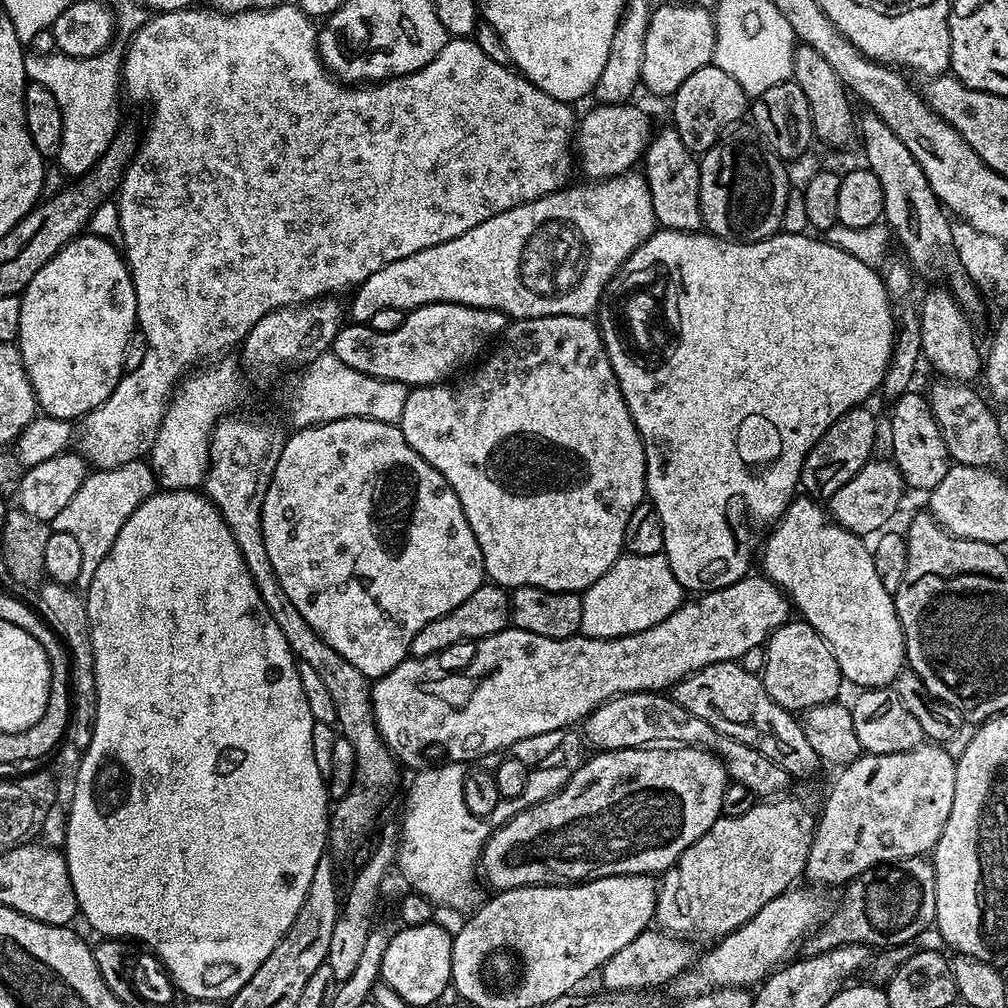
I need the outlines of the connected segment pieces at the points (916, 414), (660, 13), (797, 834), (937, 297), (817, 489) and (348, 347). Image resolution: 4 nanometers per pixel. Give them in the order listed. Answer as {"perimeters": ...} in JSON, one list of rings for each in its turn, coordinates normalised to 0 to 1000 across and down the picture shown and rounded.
{"perimeters":[[[[902,387],[889,397],[884,398],[885,405],[885,449],[884,455],[897,474],[902,485],[917,484],[924,486],[938,474],[942,463],[940,443],[935,435],[935,427],[925,410],[925,404],[916,392]]],[[[651,4],[647,9],[647,17],[641,26],[641,42],[637,46],[637,73],[635,82],[644,87],[651,95],[666,96],[688,73],[688,69],[698,67],[706,63],[708,42],[710,41],[710,18],[694,4]]],[[[778,789],[747,797],[740,808],[715,810],[658,866],[649,910],[654,924],[680,935],[713,934],[798,869],[811,811],[796,791]]],[[[932,284],[926,290],[917,294],[917,299],[912,299],[913,330],[915,331],[915,353],[918,358],[925,360],[925,365],[938,377],[946,377],[949,381],[960,381],[964,376],[971,374],[974,369],[974,345],[968,342],[968,335],[964,331],[964,321],[955,306],[939,285]]],[[[861,403],[845,406],[831,419],[827,419],[827,423],[823,423],[823,427],[819,427],[819,431],[812,435],[812,438],[808,438],[794,467],[793,483],[797,487],[799,484],[803,493],[823,494],[831,486],[835,486],[835,482],[839,482],[839,478],[843,478],[843,474],[847,474],[847,470],[851,470],[857,460],[866,455],[865,443],[868,440],[869,417],[865,414],[864,407]]],[[[421,302],[408,307],[393,327],[373,329],[365,321],[342,320],[329,337],[328,352],[371,375],[406,383],[428,383],[445,376],[460,352],[468,353],[484,336],[495,334],[502,324],[500,311],[461,302]]]]}

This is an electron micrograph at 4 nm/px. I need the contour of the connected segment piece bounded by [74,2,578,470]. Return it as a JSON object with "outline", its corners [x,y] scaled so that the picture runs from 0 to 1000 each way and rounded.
{"outline":[[[278,2],[272,8],[249,8],[243,12],[205,11],[201,12],[197,6],[191,6],[189,8],[182,8],[176,12],[161,12],[152,15],[137,31],[131,33],[126,41],[126,44],[128,43],[127,52],[125,48],[121,56],[121,87],[125,92],[126,98],[128,95],[131,99],[148,99],[151,102],[151,116],[147,119],[147,128],[142,128],[141,138],[136,146],[135,154],[132,155],[131,160],[127,163],[117,188],[117,195],[119,194],[119,230],[123,233],[121,250],[125,255],[127,269],[131,272],[131,283],[135,289],[135,319],[137,328],[145,335],[147,346],[145,347],[145,355],[141,355],[141,363],[137,363],[137,367],[120,373],[117,383],[111,388],[109,395],[105,395],[105,399],[101,399],[101,403],[97,403],[91,409],[87,409],[78,418],[77,428],[73,434],[74,443],[77,445],[78,451],[82,452],[84,457],[95,466],[125,462],[125,458],[133,458],[134,456],[146,453],[153,442],[153,435],[157,435],[157,423],[161,423],[161,415],[165,411],[167,398],[170,397],[175,382],[195,363],[201,362],[211,355],[218,355],[223,351],[229,350],[226,348],[233,341],[235,344],[246,334],[246,328],[250,326],[252,319],[256,319],[256,315],[268,312],[274,306],[284,306],[291,302],[304,302],[308,298],[316,298],[323,294],[337,292],[340,286],[345,286],[344,288],[352,287],[363,276],[367,276],[367,272],[371,272],[371,268],[379,268],[379,264],[383,264],[387,260],[395,260],[395,256],[403,256],[415,248],[423,248],[427,244],[435,244],[438,240],[446,240],[446,236],[454,236],[454,232],[462,232],[462,228],[470,228],[470,224],[475,223],[472,218],[478,221],[482,220],[480,214],[490,216],[488,210],[491,210],[492,213],[498,212],[496,206],[499,206],[500,209],[506,208],[516,202],[524,202],[528,198],[533,198],[535,194],[544,194],[548,190],[555,190],[557,187],[564,182],[563,174],[567,171],[567,163],[569,164],[569,128],[573,119],[570,114],[567,116],[569,113],[568,104],[563,102],[560,107],[556,107],[559,101],[557,100],[555,103],[552,103],[555,99],[554,97],[547,96],[546,93],[540,92],[538,88],[532,91],[534,85],[530,83],[527,87],[524,87],[527,80],[523,76],[509,69],[503,63],[500,63],[501,64],[495,63],[478,45],[471,44],[471,39],[445,38],[438,46],[438,50],[435,50],[434,56],[437,57],[437,60],[430,58],[433,63],[427,62],[423,65],[416,67],[414,71],[408,71],[402,75],[390,75],[387,79],[369,81],[364,85],[346,85],[344,82],[334,79],[322,67],[321,63],[317,61],[314,25],[310,25],[313,24],[311,17],[303,14],[293,3],[282,4],[282,2]]]}

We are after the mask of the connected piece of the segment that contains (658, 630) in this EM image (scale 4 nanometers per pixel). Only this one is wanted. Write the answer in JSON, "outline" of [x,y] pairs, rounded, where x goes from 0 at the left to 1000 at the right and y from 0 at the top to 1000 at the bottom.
{"outline":[[[743,569],[732,577],[728,577],[719,583],[713,583],[707,587],[699,587],[684,594],[676,599],[665,613],[653,617],[653,621],[645,621],[645,625],[637,625],[633,629],[619,628],[617,631],[596,631],[594,629],[572,629],[565,633],[538,633],[538,629],[526,629],[517,623],[499,623],[494,629],[486,629],[478,635],[471,636],[468,647],[468,656],[461,661],[457,667],[444,667],[441,671],[437,671],[434,675],[429,675],[429,658],[425,653],[406,653],[399,656],[387,669],[376,672],[368,680],[369,684],[369,707],[373,713],[373,722],[377,725],[377,731],[383,736],[383,740],[392,748],[394,755],[402,763],[418,764],[428,762],[430,759],[438,758],[459,758],[472,756],[475,750],[484,750],[487,746],[492,746],[495,742],[507,743],[508,738],[517,736],[520,732],[527,732],[532,728],[546,728],[563,723],[563,718],[574,719],[579,711],[584,710],[589,702],[595,698],[600,698],[602,694],[607,694],[611,690],[620,690],[626,687],[653,687],[666,684],[675,678],[685,669],[704,661],[708,657],[720,657],[721,655],[733,656],[740,645],[755,642],[766,630],[766,626],[772,621],[782,618],[784,614],[784,596],[775,583],[768,576],[762,574],[757,569]]]}

